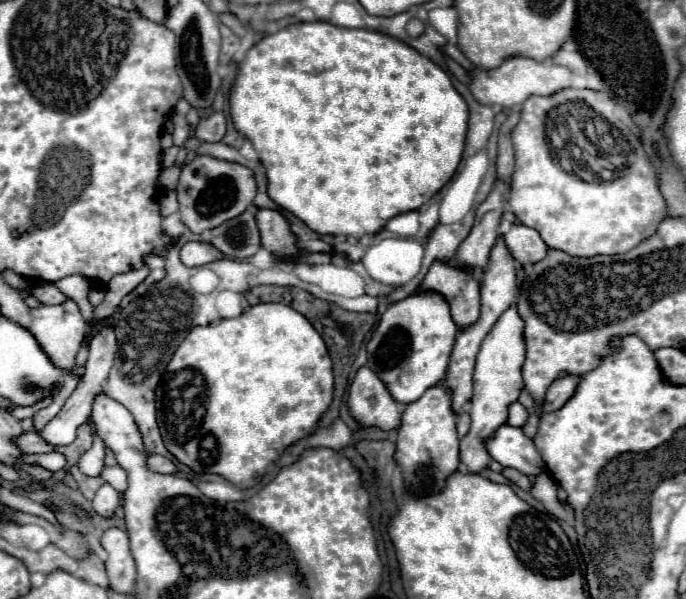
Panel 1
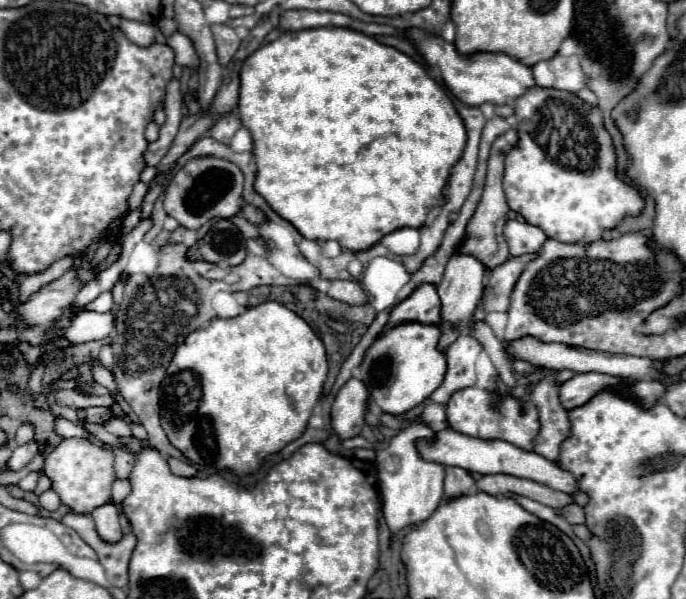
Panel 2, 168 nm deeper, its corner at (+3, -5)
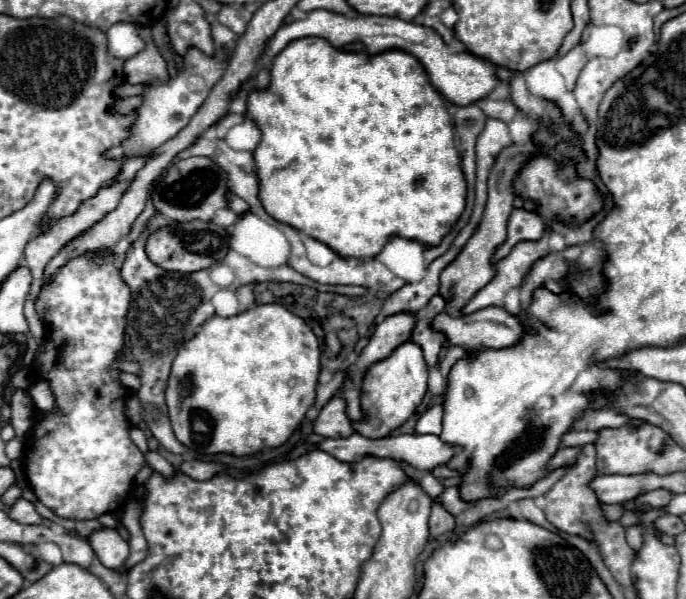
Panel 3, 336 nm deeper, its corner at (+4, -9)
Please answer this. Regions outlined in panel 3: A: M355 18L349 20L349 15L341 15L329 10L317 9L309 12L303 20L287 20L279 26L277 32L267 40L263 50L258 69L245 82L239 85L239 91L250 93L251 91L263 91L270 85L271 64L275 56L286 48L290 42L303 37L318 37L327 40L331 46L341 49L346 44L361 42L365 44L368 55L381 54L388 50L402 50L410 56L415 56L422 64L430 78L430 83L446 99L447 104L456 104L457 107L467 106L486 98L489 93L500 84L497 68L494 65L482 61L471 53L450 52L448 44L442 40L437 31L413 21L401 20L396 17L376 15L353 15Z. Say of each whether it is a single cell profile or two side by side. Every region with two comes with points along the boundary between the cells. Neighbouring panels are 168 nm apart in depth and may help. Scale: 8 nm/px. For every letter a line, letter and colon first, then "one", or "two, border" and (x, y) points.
A: one

